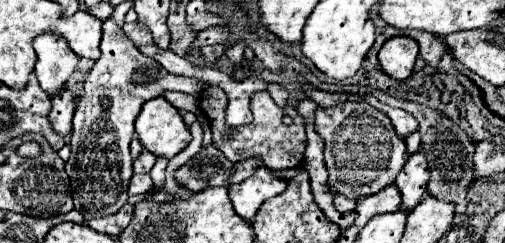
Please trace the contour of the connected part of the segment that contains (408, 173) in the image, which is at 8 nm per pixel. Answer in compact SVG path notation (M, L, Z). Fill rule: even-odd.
M420 148L408 156L404 168L400 170L400 174L396 178L396 186L402 192L400 208L406 208L410 212L424 198L428 180L430 180L428 160L424 156L424 150Z

